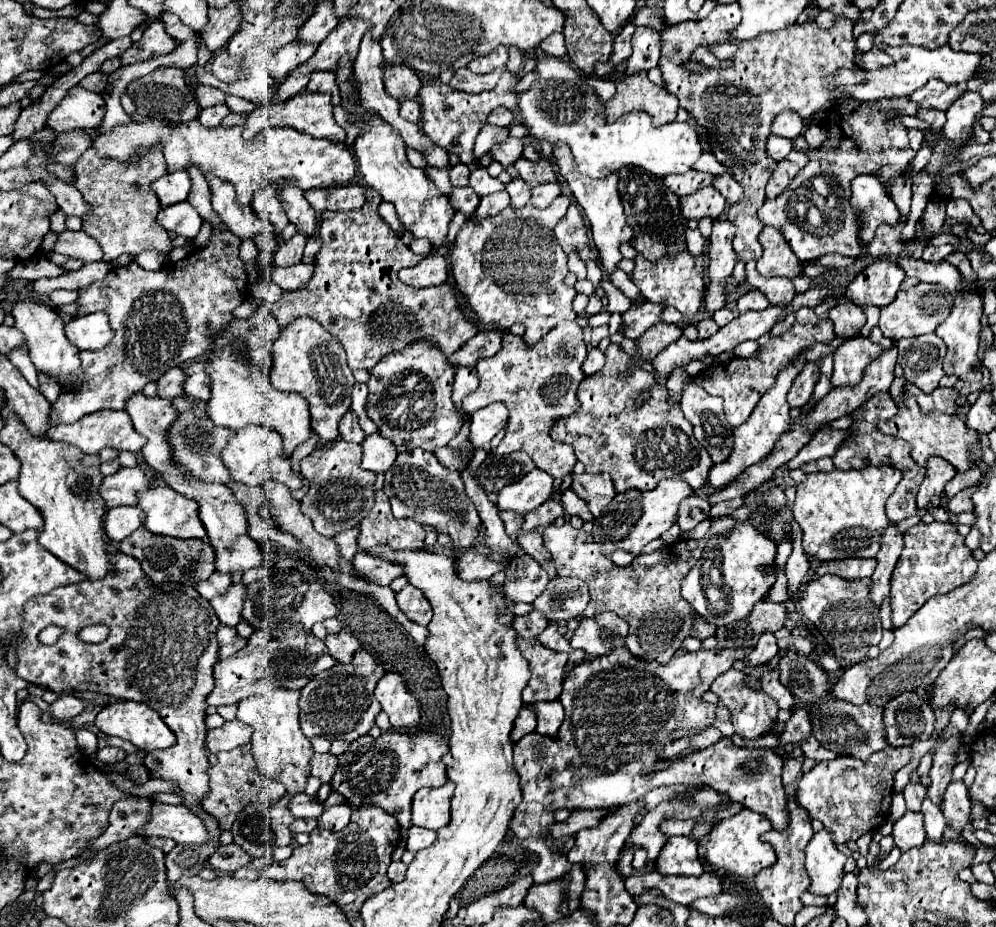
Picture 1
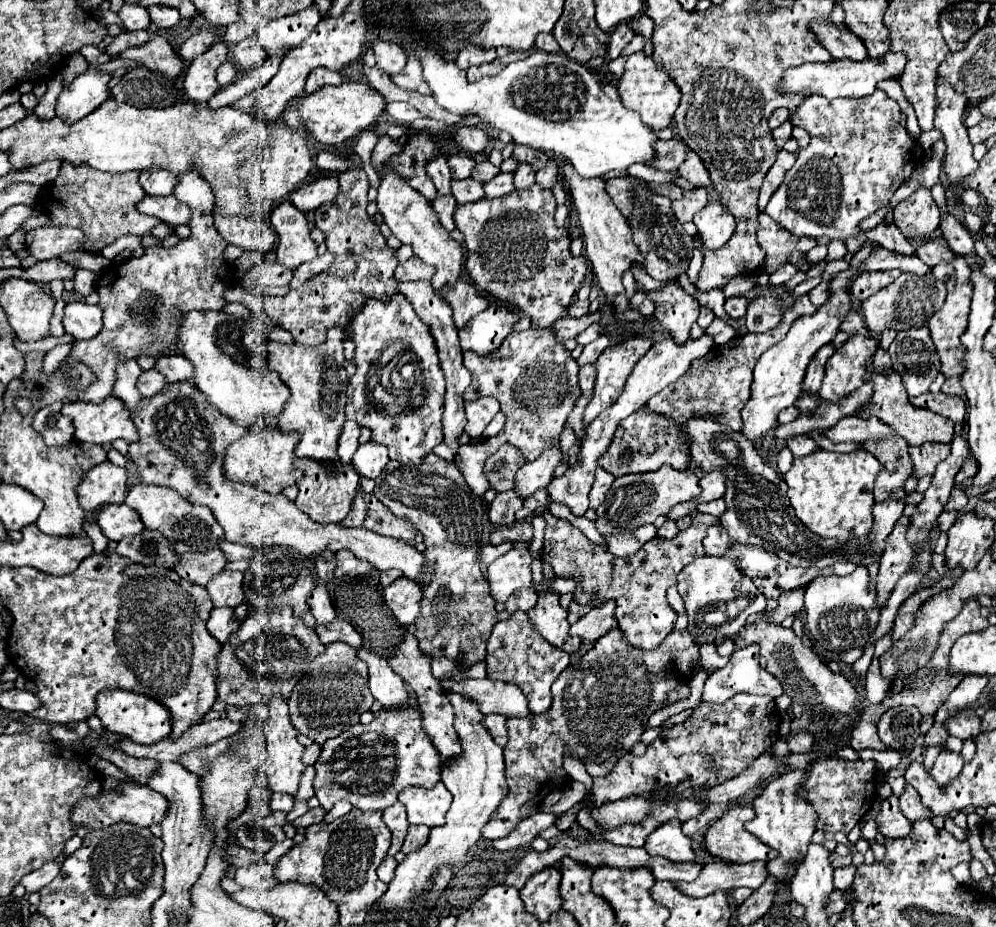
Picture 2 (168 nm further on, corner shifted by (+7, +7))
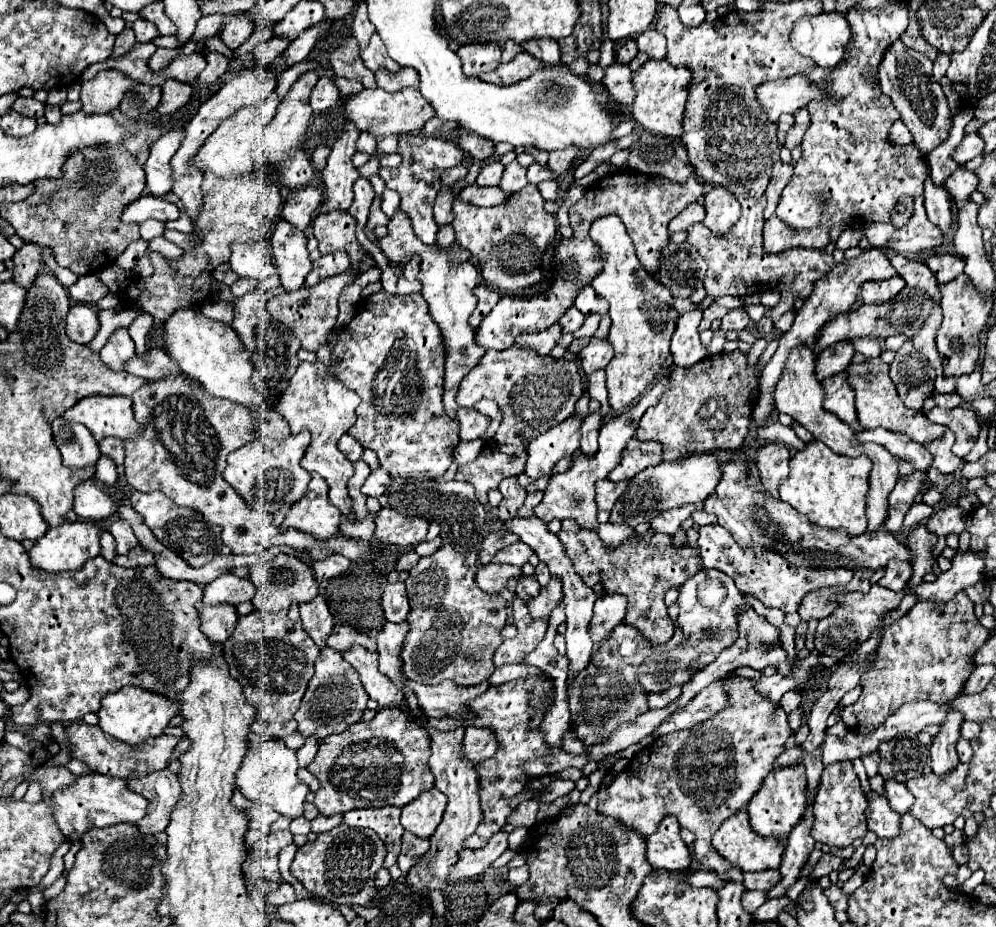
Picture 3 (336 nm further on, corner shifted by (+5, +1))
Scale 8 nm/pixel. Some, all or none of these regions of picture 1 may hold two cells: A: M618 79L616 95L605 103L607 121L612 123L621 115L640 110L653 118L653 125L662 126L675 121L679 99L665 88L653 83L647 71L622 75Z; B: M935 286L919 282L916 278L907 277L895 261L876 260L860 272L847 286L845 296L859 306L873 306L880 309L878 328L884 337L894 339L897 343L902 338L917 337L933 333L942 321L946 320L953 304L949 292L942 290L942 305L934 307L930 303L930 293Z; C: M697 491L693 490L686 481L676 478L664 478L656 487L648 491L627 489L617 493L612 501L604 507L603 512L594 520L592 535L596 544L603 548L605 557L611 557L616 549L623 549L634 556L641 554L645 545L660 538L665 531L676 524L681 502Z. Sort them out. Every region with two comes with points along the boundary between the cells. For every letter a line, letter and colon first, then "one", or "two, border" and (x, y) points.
A: one
B: two, border (906, 276), (900, 283), (894, 298), (881, 308)
C: one

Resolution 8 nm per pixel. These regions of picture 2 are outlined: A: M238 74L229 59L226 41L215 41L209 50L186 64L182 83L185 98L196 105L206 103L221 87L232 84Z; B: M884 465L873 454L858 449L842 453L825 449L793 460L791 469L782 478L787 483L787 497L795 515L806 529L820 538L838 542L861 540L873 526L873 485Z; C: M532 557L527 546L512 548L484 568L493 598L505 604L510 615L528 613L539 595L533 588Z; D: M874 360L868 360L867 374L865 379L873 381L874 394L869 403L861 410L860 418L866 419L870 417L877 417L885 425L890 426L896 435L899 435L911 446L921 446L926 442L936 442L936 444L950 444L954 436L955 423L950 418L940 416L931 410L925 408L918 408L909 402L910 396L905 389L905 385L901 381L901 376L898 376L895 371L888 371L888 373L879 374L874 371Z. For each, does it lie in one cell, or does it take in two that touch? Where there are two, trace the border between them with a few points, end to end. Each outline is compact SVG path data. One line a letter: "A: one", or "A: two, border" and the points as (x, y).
A: two, border (228, 59), (221, 63), (214, 73), (215, 79), (221, 86)
B: one
C: two, border (532, 588), (518, 589), (504, 603)
D: one

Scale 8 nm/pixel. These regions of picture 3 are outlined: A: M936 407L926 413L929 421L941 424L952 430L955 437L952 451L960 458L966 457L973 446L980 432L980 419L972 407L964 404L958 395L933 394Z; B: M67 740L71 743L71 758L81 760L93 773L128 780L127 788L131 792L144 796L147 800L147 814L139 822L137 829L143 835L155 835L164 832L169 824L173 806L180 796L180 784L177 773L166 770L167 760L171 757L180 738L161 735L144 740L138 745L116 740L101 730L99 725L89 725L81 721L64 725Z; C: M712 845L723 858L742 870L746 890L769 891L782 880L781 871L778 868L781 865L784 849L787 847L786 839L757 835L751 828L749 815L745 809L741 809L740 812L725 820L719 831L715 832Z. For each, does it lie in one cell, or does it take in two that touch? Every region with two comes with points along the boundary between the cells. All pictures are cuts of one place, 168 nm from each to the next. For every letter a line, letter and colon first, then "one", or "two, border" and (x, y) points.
A: two, border (964, 404), (956, 405), (952, 408), (936, 407)
B: two, border (165, 769), (158, 769), (149, 774), (131, 778), (128, 781)
C: two, border (777, 869), (769, 868), (759, 871), (746, 871), (744, 873)

